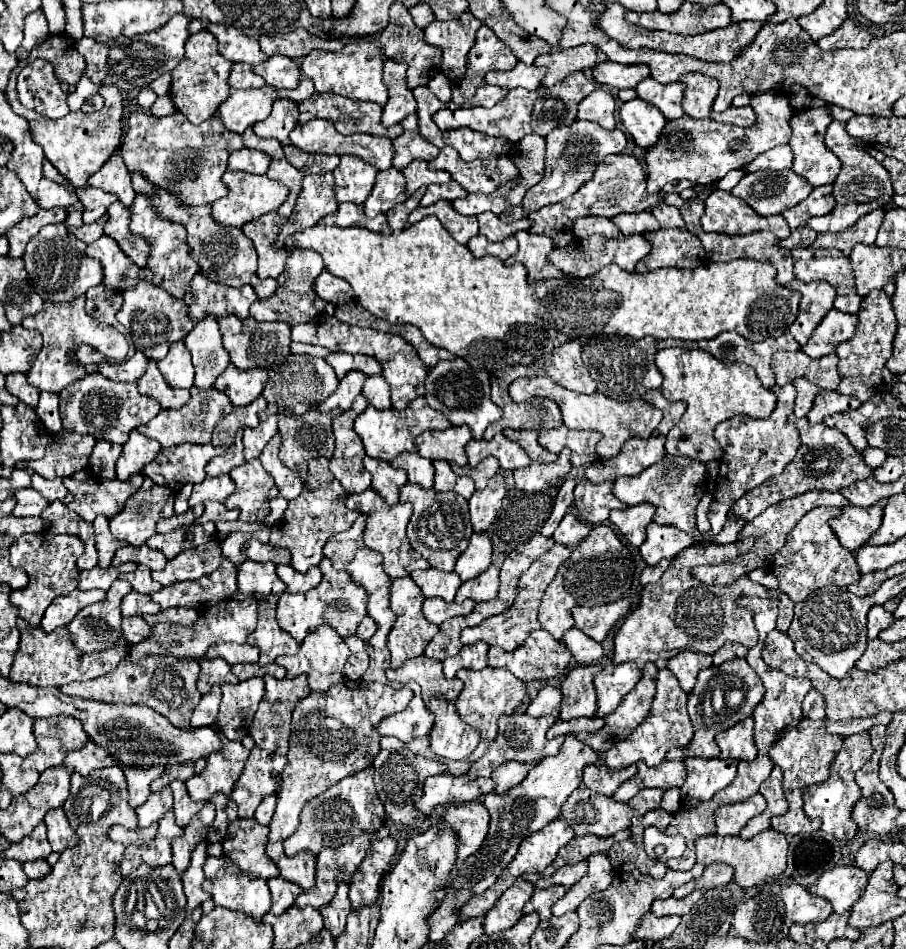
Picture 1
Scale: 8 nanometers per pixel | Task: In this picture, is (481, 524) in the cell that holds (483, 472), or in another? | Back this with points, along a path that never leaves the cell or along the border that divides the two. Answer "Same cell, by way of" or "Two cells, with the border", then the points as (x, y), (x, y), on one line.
Two cells, with the border (475, 490), (483, 490), (484, 488), (486, 488), (488, 482), (497, 473), (499, 473)

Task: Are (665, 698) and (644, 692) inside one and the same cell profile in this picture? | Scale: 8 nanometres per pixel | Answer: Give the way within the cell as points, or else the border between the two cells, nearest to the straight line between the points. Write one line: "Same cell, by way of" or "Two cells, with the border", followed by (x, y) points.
Two cells, with the border (602, 756), (613, 745), (626, 740), (648, 717), (656, 693), (656, 682), (660, 666)

